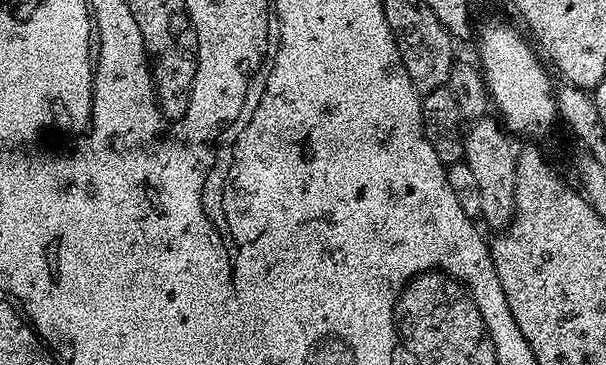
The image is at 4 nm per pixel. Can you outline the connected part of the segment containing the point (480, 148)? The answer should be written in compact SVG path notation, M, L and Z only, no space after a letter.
M486 115L479 118L478 121L470 122L463 138L463 160L467 162L467 166L473 171L481 191L482 220L487 220L495 228L495 231L502 230L510 225L511 219L515 215L515 163L517 149L516 146L511 146L510 140L512 141L512 138L505 132L504 126L491 115Z

